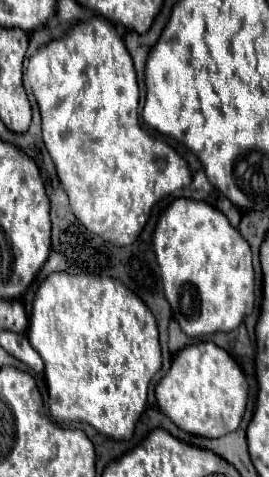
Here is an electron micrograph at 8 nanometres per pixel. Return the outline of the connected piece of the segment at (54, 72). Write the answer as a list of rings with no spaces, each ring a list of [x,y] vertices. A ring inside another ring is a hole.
[[[94,17],[90,21],[82,21],[78,25],[74,25],[62,39],[56,39],[56,41],[50,41],[48,45],[40,47],[34,57],[30,59],[28,63],[28,83],[32,85],[32,91],[34,91],[34,97],[38,101],[38,107],[40,107],[40,113],[42,113],[42,137],[44,137],[44,145],[56,165],[56,173],[58,173],[58,179],[68,195],[68,201],[70,201],[70,209],[74,213],[74,217],[78,219],[78,223],[82,223],[90,233],[102,237],[104,241],[112,243],[112,245],[118,245],[118,247],[126,247],[126,245],[132,245],[136,241],[136,237],[142,233],[148,217],[150,217],[150,211],[152,207],[168,197],[174,189],[182,188],[182,183],[190,183],[191,175],[186,161],[176,152],[170,145],[166,145],[164,141],[158,141],[154,139],[152,135],[148,135],[140,123],[138,123],[138,103],[140,103],[140,87],[138,87],[138,81],[136,81],[136,71],[134,71],[134,65],[132,65],[132,57],[130,53],[126,51],[126,45],[124,41],[118,37],[114,25],[102,17]],[[158,159],[166,159],[166,167],[160,169],[158,167]]]

